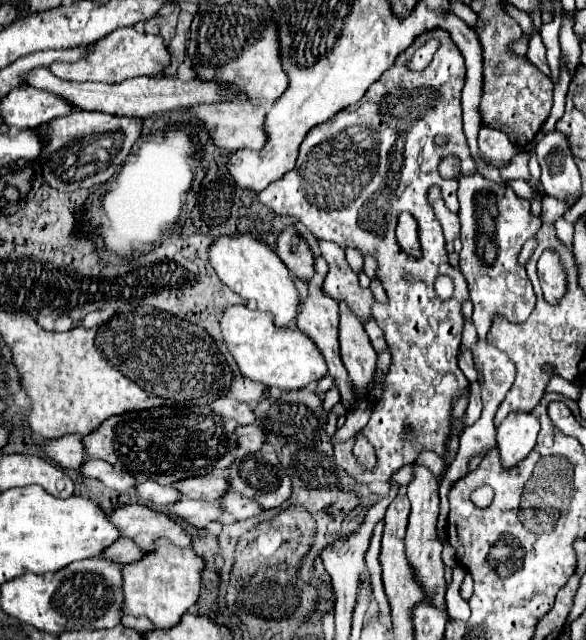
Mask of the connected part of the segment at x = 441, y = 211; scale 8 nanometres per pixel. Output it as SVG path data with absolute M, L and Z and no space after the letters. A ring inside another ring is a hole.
M436 187L430 189L430 201L434 205L436 217L440 221L446 243L452 243L454 239L460 236L460 222L457 214L450 212L444 204L443 199L440 199L440 191Z

